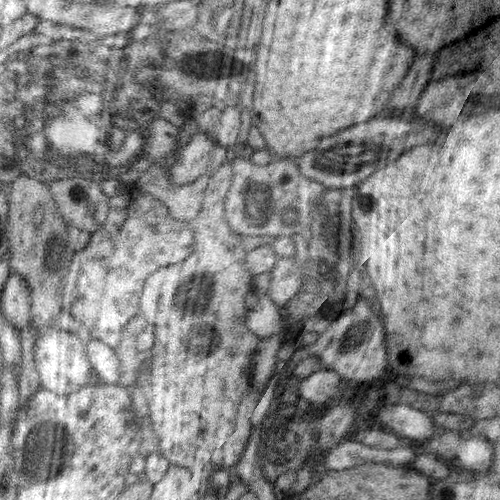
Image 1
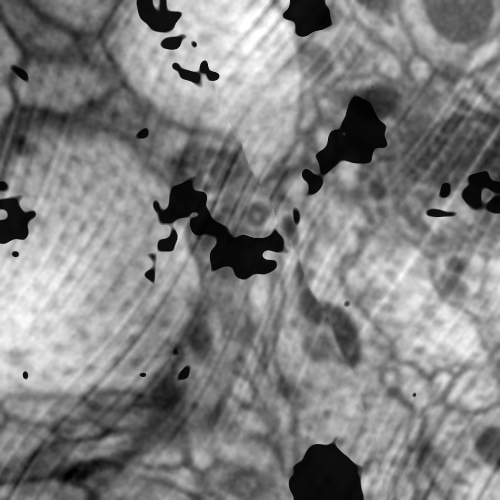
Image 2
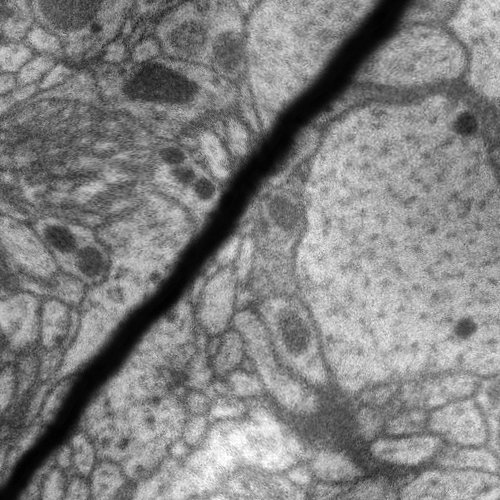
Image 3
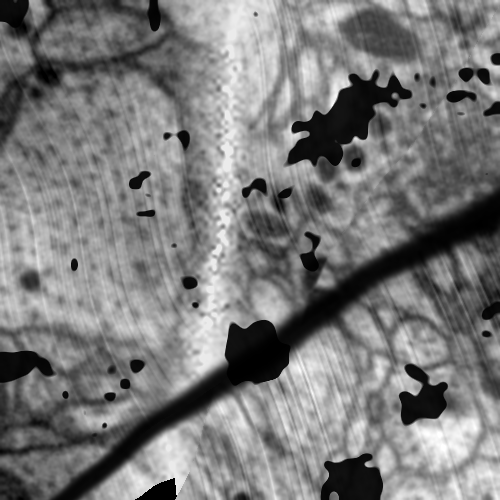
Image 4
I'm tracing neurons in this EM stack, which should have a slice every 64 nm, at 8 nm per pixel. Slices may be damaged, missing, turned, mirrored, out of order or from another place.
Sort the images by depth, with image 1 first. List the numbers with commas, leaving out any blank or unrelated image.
1, 2, 3, 4

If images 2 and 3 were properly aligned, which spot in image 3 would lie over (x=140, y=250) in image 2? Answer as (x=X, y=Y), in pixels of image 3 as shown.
(x=352, y=230)

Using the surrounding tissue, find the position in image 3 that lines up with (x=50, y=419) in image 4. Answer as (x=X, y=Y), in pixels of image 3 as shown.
(x=457, y=444)

